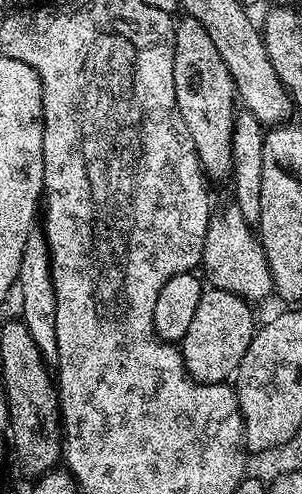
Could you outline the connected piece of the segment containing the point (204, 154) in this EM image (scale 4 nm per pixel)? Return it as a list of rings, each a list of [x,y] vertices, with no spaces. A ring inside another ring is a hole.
[[[189,16],[178,20],[175,26],[175,50],[173,51],[173,87],[177,95],[177,111],[193,135],[193,147],[197,147],[203,172],[212,182],[232,176],[233,133],[237,114],[235,84],[225,67],[225,59],[209,39],[209,31]]]

